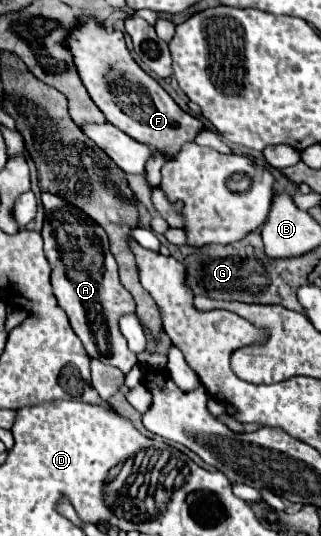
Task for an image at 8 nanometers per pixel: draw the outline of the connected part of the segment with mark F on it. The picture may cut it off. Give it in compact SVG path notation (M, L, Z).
M82 18L82 26L72 30L66 38L66 46L72 50L78 74L94 104L104 112L110 124L130 138L174 158L184 142L192 142L204 130L200 120L186 114L170 94L132 60L122 32L108 32L98 26L94 18Z

